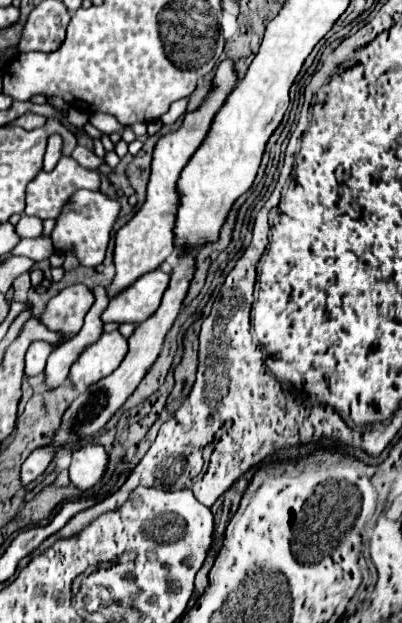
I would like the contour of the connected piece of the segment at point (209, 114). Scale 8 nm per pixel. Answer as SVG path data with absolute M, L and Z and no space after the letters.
M223 60L217 66L215 78L211 82L211 92L205 96L205 100L201 102L201 106L195 112L187 112L183 118L183 124L179 126L179 130L169 132L165 136L161 136L155 144L153 150L153 164L151 164L151 176L149 176L149 184L147 184L147 200L141 206L141 210L123 226L117 230L115 234L115 266L117 266L117 274L109 286L109 296L115 296L117 292L121 292L121 288L131 286L139 276L143 276L145 272L151 272L155 268L159 268L159 264L173 254L173 220L177 214L177 204L179 204L179 192L177 192L177 180L181 174L181 168L185 168L185 164L191 160L193 152L201 146L201 142L205 140L213 116L219 112L219 108L225 104L227 96L231 94L231 90L237 84L237 72L235 72L235 64L233 60Z

